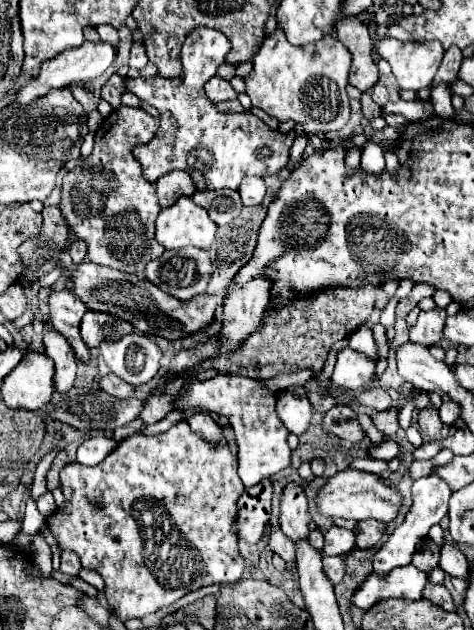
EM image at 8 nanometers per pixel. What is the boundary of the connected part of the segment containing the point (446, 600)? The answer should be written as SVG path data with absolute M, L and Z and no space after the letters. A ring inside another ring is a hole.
M430 583L424 591L424 597L432 603L438 603L438 607L446 609L446 611L456 611L454 603L452 603L452 597L450 597L450 591L444 587L444 585L436 585L436 583Z

